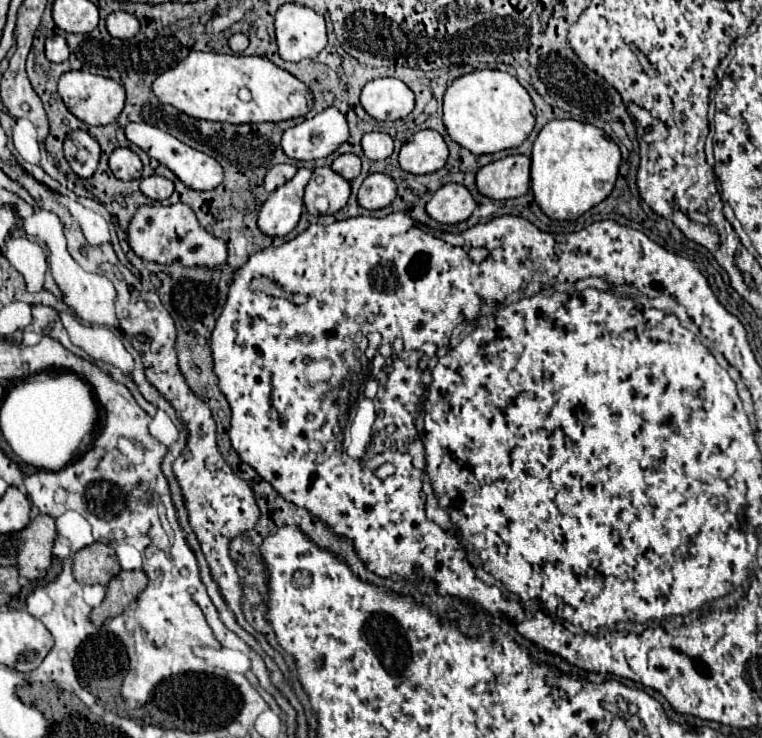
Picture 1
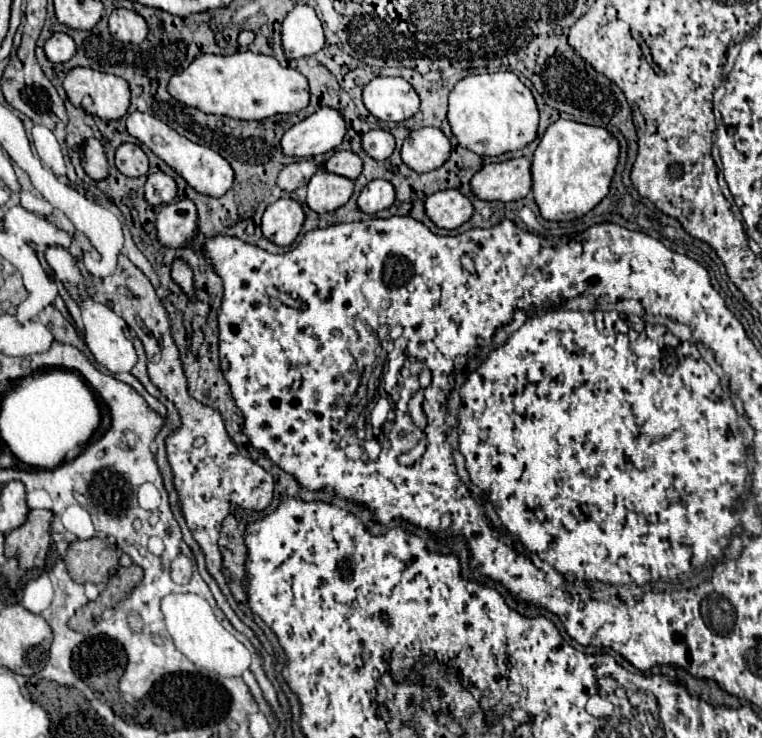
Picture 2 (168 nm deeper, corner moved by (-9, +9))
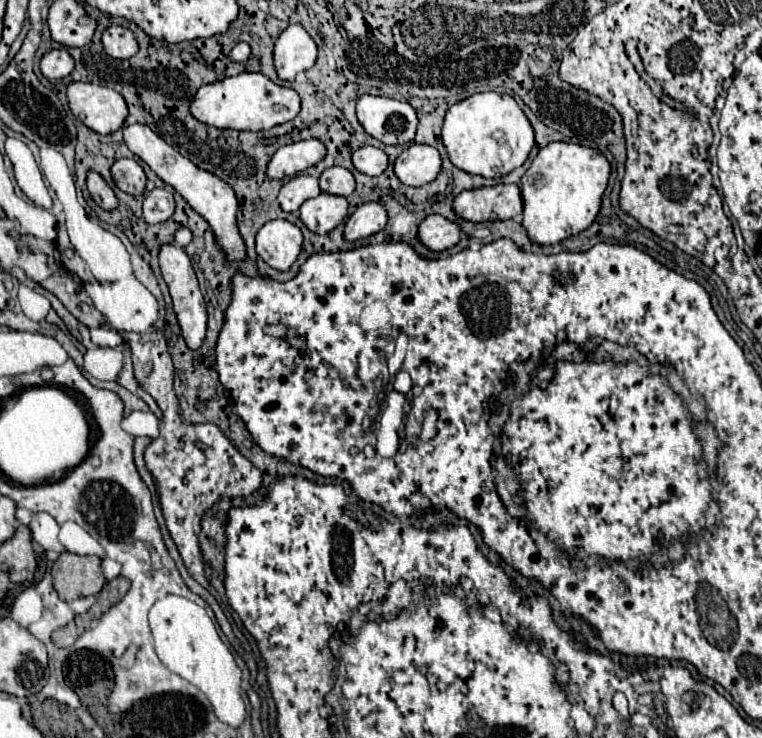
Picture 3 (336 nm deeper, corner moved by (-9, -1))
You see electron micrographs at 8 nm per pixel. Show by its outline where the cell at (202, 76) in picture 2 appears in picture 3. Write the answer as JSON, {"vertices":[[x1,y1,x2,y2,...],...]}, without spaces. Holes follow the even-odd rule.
{"vertices":[[242,72,216,84,202,86,190,104,192,116,208,126,260,132,292,120,300,112,300,96,292,88,270,82,264,74]]}

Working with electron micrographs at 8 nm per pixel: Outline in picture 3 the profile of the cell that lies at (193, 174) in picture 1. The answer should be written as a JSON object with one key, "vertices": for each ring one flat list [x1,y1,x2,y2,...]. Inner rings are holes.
{"vertices":[[144,124,126,126,124,128,124,144,128,146,128,150,132,154,136,154,140,160,144,160,156,172,156,176,160,180,164,180,164,184,172,186,210,224,216,242,224,250,224,260,228,264,246,260,246,244,244,244,244,240,238,232,238,226,236,226,238,200,236,200,234,190,226,182,222,182,218,176,194,166,188,158,184,158,178,150,170,148,158,134,154,134]]}

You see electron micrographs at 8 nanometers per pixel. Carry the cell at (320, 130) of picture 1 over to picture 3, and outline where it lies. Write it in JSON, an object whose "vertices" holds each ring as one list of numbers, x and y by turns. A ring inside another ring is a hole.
{"vertices":[[302,140,290,146,282,146,276,150,276,154,270,158,268,168,266,168,266,176,270,180,284,180,284,178,292,178,300,172,304,172,306,168,314,166,316,162,320,162,326,154,326,148,320,140]]}

